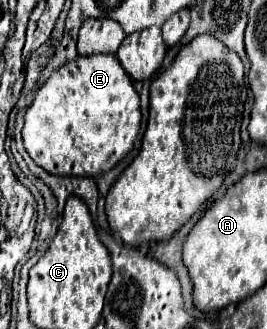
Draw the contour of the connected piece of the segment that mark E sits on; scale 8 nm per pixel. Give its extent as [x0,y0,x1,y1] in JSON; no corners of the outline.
[22,55,142,177]

